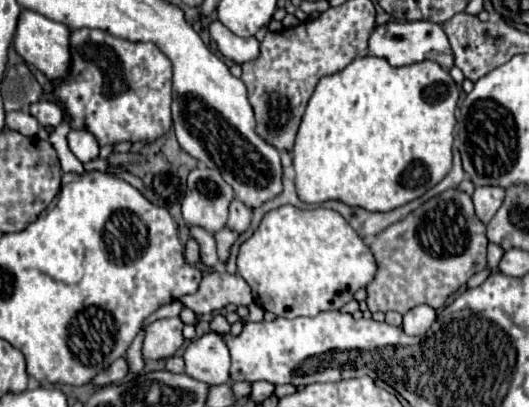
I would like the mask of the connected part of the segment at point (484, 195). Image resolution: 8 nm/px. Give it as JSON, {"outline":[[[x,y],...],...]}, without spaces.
{"outline":[[[479,186],[479,188],[475,188],[473,204],[475,204],[477,218],[487,224],[493,218],[493,214],[499,210],[503,196],[505,196],[505,190],[499,188],[499,186]]]}

